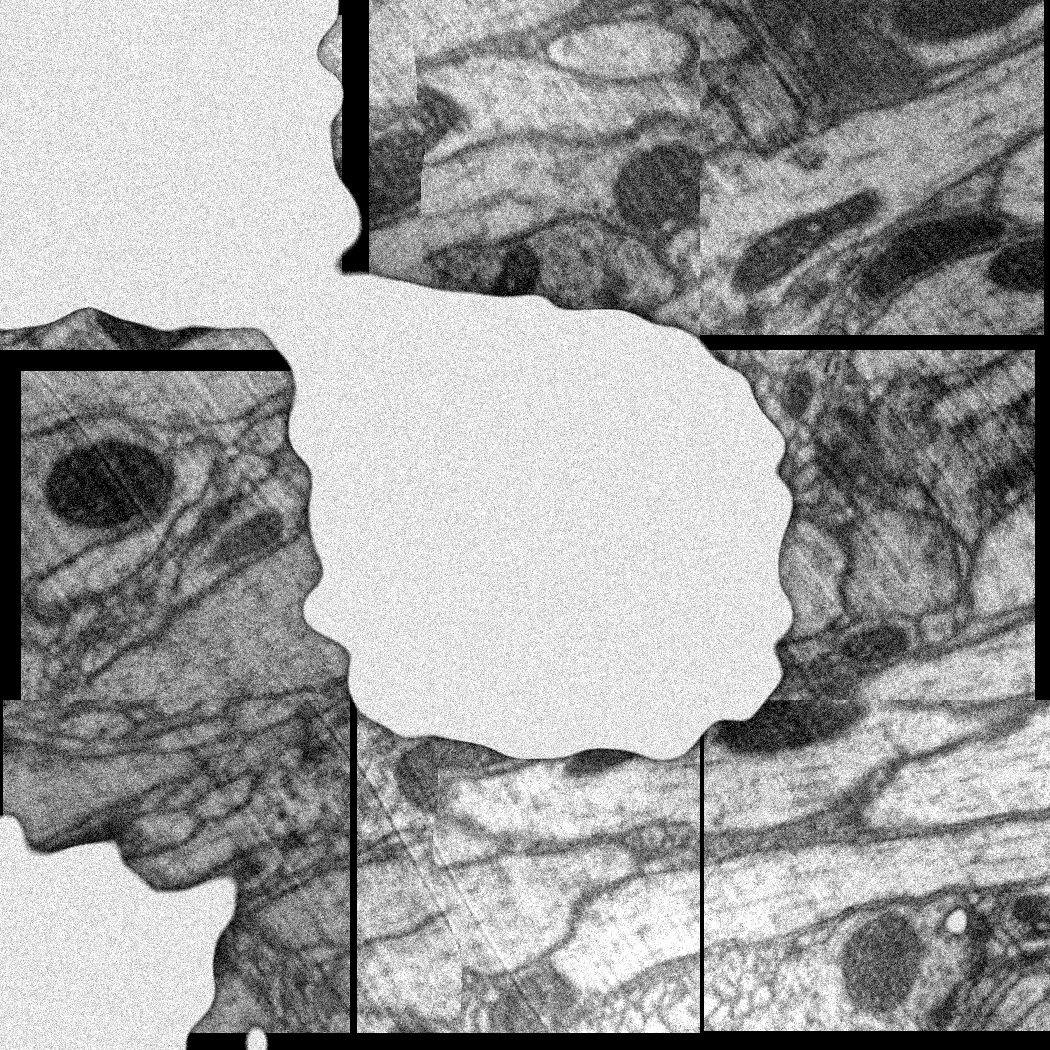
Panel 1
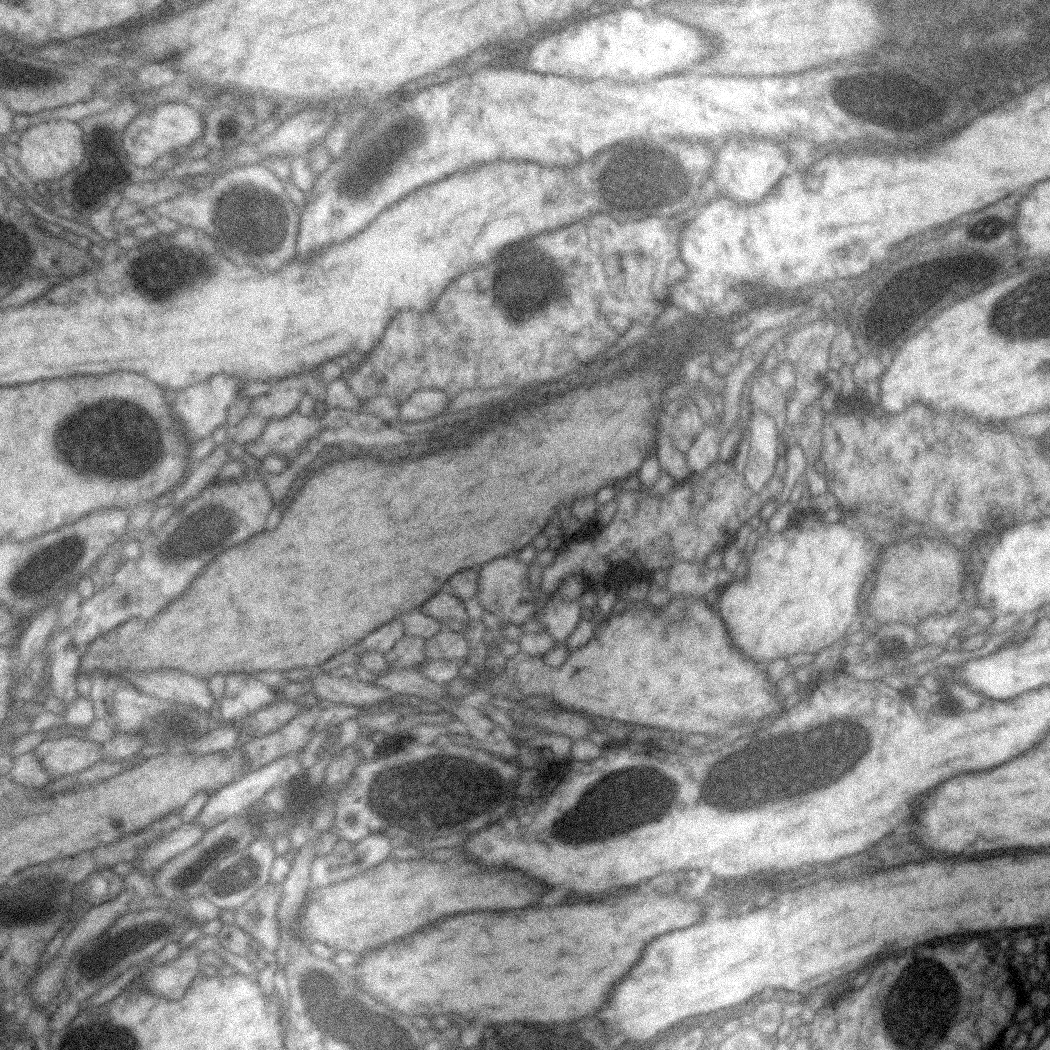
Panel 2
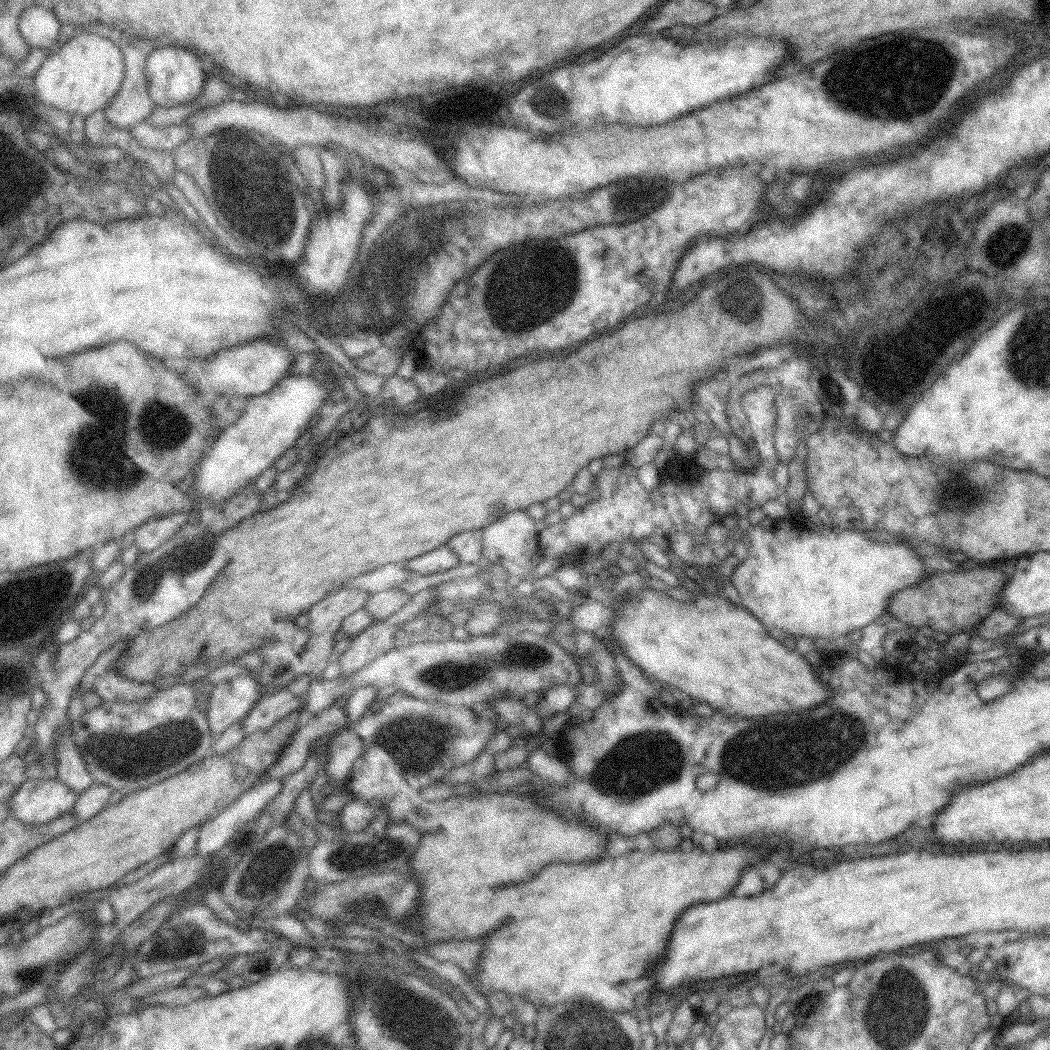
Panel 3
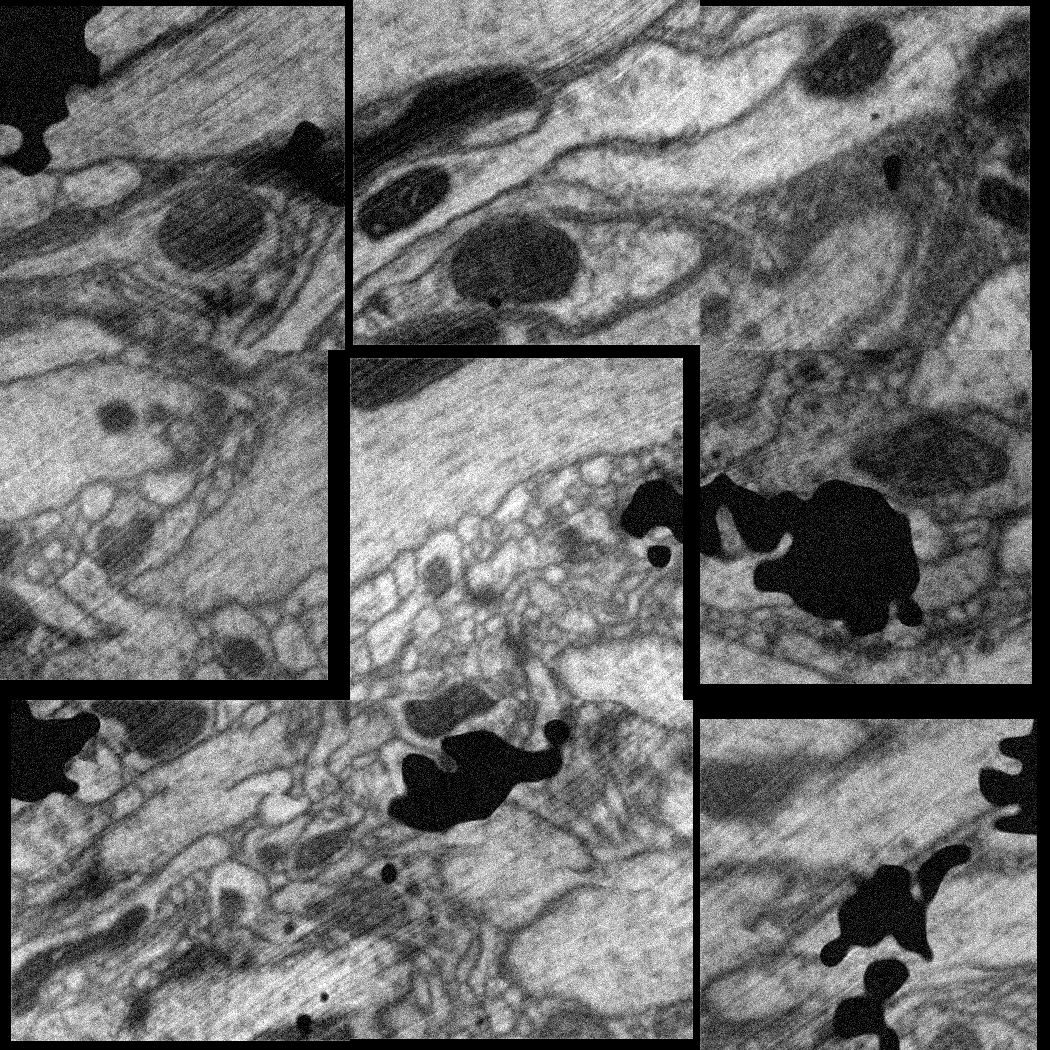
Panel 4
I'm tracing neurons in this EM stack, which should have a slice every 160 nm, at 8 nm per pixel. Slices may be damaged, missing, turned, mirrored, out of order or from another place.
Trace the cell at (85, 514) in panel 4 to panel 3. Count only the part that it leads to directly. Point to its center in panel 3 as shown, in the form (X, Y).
(148, 536)

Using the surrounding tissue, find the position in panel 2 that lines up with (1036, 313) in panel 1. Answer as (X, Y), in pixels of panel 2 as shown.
(1015, 373)

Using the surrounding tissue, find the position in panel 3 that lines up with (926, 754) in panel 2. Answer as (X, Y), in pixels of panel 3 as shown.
(910, 753)

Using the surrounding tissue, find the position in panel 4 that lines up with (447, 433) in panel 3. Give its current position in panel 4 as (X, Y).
(375, 407)

